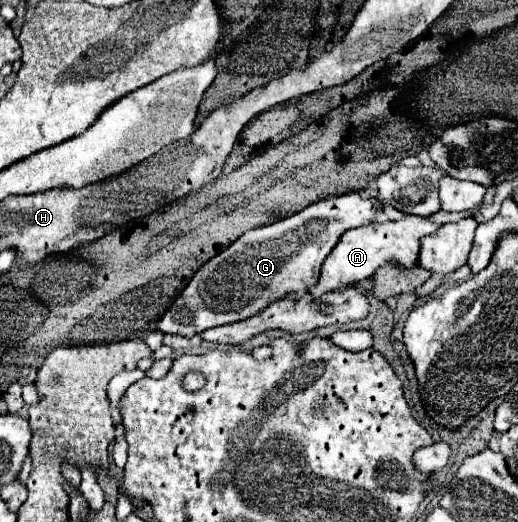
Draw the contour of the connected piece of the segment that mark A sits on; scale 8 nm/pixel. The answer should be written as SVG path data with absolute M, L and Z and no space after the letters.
M407 215L399 221L369 223L369 225L361 225L357 229L345 231L345 235L341 235L339 243L333 247L331 255L325 259L319 283L317 283L317 287L311 287L311 295L319 299L323 293L333 293L333 291L339 291L343 287L355 285L363 279L373 277L377 273L377 269L387 265L387 263L403 265L405 269L415 267L419 261L421 239L425 235L435 233L437 229L439 229L439 223L433 223L433 221L423 219L423 217Z

